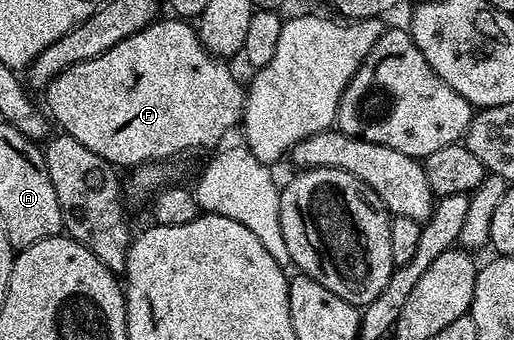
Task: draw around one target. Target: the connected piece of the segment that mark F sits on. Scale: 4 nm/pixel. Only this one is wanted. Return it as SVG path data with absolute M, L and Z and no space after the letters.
M159 18L132 37L112 45L112 49L64 69L45 89L44 107L49 118L55 124L58 122L65 134L80 141L84 149L92 149L92 153L115 168L158 165L166 161L162 159L174 159L185 151L209 152L223 142L221 139L233 127L235 130L239 126L246 107L246 87L234 76L233 69L226 64L229 62L206 50L189 22L169 18Z

